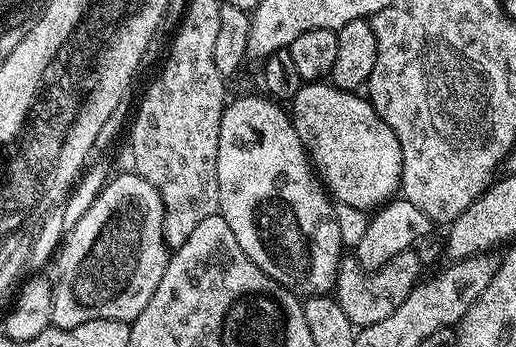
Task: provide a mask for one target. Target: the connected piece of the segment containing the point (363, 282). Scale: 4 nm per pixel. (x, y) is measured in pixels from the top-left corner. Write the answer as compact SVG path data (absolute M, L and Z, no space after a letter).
M410 249L397 255L394 259L382 262L378 271L353 271L342 278L335 288L335 298L343 305L343 309L358 328L364 329L375 321L384 321L407 301L407 297L414 291L417 284L422 282L421 261L422 252Z

